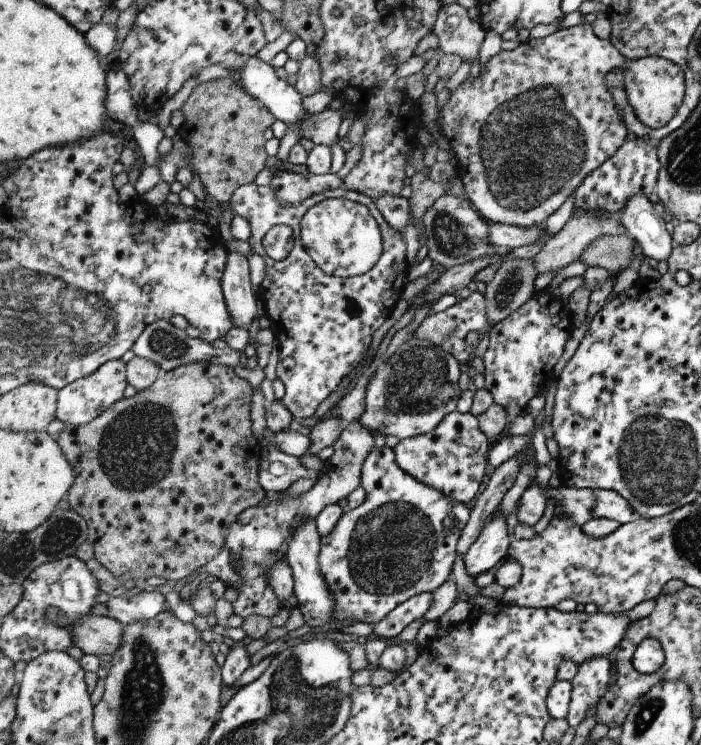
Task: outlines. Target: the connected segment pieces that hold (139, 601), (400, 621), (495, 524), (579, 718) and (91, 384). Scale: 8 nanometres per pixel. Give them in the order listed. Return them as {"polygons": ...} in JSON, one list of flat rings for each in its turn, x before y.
{"polygons":[[[143,589,131,598,127,598,127,596,111,597,107,607,108,616,111,619,129,626,129,624,143,622,143,620,155,620,165,610,166,605,163,594]],[[429,592,418,594,407,600,403,605,395,608,382,622,374,626,372,638,387,638,397,640,415,620,420,620,429,612,433,602,433,595]],[[499,506,483,533,464,558,467,572,473,577,486,572,494,572,508,558,512,535,507,532,507,516,504,507]],[[597,656,579,665,579,672,572,681,572,702,567,720,574,729,585,720,591,708,598,708,609,690,613,676,613,660]],[[113,360,101,366,94,374,75,380,71,385,59,391,58,419,66,425,78,427,95,421,95,418,106,413,124,399,123,392,129,385,127,372,128,364,121,360]]]}

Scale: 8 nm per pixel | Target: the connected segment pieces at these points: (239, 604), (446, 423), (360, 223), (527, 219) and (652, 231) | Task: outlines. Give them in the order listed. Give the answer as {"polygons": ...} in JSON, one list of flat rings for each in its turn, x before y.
{"polygons":[[[360,421,349,423,345,426,341,438,334,445,334,464,327,470,323,470,319,478,319,482,315,484,304,494,299,494,296,498,293,496,286,497,281,503,270,502,268,505,255,506,243,512,229,528,227,537,225,538,225,548,230,552,230,563,235,573,242,578,241,586,237,587,238,598,233,603,236,614,245,620,248,616,259,615,271,619,279,614,281,604,275,595,273,586,269,584,269,572,271,568,279,562,287,558,289,552,289,542,291,542,291,534,293,530,305,522,305,520,317,520,319,514,333,504,337,504,341,498,347,498,349,493,355,492,359,486,362,486,362,471,365,458,369,456,369,452,375,448,375,438,371,434,371,430,367,430]],[[456,411,449,414,435,431,399,441,394,452,403,471,414,475,419,482,450,495,457,502,466,504,481,490,491,446,492,442,481,430,478,418,472,413]],[[328,198,313,206,302,221,304,246,326,274,351,278,371,272,383,256,383,234,367,206,344,198]],[[586,23,575,25,574,27,565,27,545,38,528,39,514,50,500,50,498,54,488,60,485,66,486,71,484,73,481,73,478,78,475,78,475,76,469,77,463,84,457,87,449,101,444,105,442,109,441,132,446,136,455,151,455,156,457,156,458,160,458,176,465,182,468,192,467,198,469,198,471,204,489,222,492,221,493,223,505,225,531,227,539,226,541,222,545,222,551,214,555,214,571,196,576,194,583,182,595,170,602,164,605,164,625,144,625,141,629,138,630,131,627,130,623,117,621,118,621,114,619,114,620,110,617,110,617,106,615,106,614,94,609,92,609,88,605,84,605,76,607,76,609,70,613,70,613,68,622,69,625,99,631,106,637,120,651,129,662,127,675,116,684,95,684,74,677,64,656,55,631,60,622,52,619,52,617,46,611,41,599,38,593,32,592,24]],[[642,193,634,195,621,212,621,222,633,240,639,243,643,256,654,258,658,262,666,260,671,252,670,235,665,222,653,210,653,206]]]}

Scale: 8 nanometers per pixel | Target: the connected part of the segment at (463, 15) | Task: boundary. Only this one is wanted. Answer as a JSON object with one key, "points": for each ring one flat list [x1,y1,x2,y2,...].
{"points":[[447,1,438,10,438,19,433,33,439,39,439,48,446,54,459,54,465,62,472,65,479,58,486,30,479,21,469,18,467,8,457,2]]}

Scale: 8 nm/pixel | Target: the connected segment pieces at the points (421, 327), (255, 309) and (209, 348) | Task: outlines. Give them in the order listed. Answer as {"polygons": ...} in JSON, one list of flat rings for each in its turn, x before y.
{"polygons":[[[480,291,470,292,467,298,459,299,453,306,443,310,443,312,437,312,425,316,421,322,419,322,418,327,412,332,411,338,419,338,419,340,429,340,433,342,435,346,441,346,443,350,451,352,459,363,461,363,464,368,473,360,472,347,467,345,465,338,469,332,476,332,479,334,480,338,483,338,485,333,490,336,491,328,493,328,493,323,489,319,487,313,487,302,486,296]],[[228,251,228,262,221,285,235,326,248,329,255,320,264,320,263,315,258,315,261,313,262,303,251,289,251,270,247,256]],[[158,321,154,324,149,324,146,330,143,330,141,336,139,336,138,342,132,349,135,356,140,358,147,358,147,360,153,360,155,364,161,364,163,372,171,372,183,364,192,364,195,362,211,362,212,364,229,366,235,368,239,365,239,350,234,350,228,345,226,348,219,350,215,348,213,344,209,344,207,340,203,338,189,338,183,330,175,328,171,322]]]}

